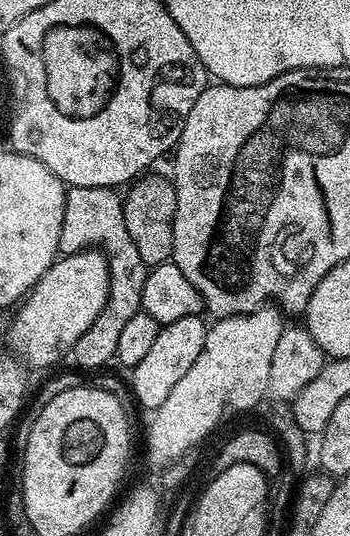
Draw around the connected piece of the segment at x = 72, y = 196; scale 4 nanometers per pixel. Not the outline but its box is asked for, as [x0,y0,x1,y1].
[58,186,150,370]

